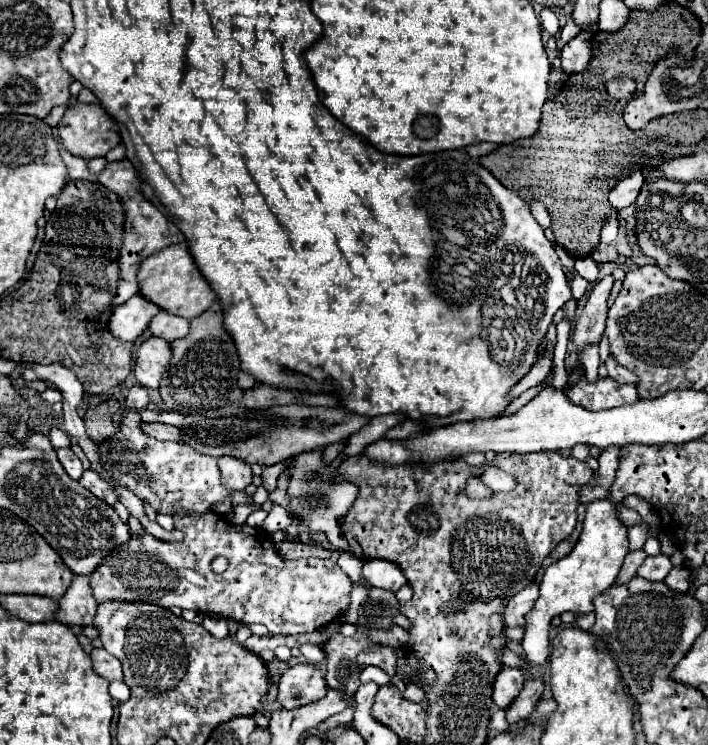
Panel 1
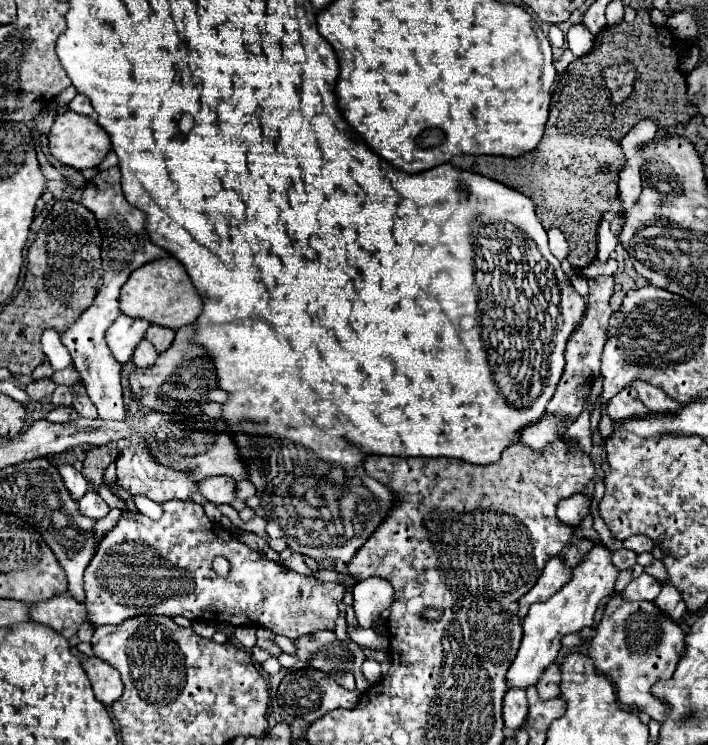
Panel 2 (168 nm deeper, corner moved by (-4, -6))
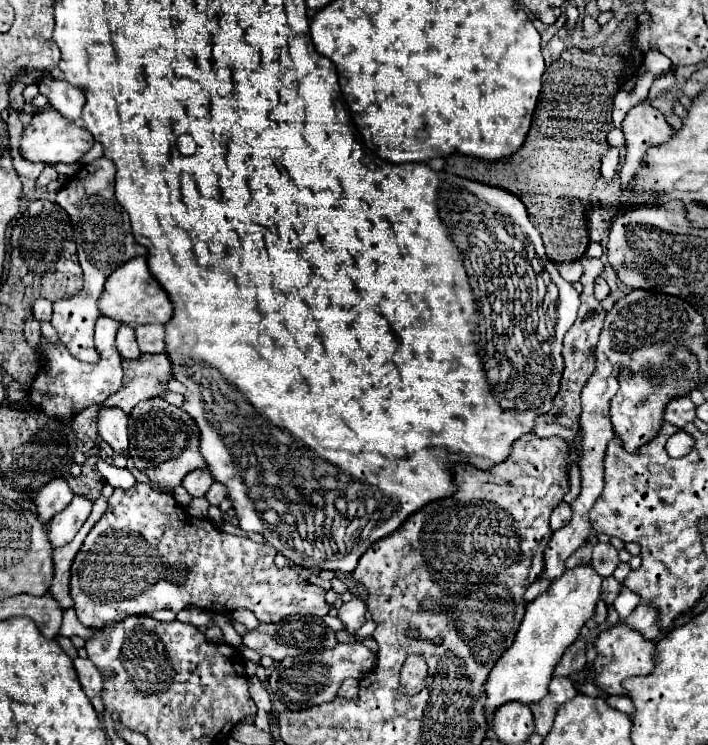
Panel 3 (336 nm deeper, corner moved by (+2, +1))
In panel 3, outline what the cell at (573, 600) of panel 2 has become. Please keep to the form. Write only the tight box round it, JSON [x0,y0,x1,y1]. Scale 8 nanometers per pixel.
[485,565,603,725]

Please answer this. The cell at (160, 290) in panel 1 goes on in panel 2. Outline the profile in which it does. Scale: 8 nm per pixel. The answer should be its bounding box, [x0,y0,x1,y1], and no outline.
[121,256,203,328]

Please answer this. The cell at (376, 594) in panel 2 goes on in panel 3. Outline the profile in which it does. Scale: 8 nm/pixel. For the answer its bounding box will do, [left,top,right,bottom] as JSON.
[337,597,367,637]

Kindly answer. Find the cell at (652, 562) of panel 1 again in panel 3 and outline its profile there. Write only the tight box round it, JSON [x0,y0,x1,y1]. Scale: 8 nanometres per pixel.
[615,587,639,619]

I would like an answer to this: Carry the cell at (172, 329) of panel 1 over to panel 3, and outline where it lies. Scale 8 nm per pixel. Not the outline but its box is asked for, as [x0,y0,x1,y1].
[135,325,165,353]

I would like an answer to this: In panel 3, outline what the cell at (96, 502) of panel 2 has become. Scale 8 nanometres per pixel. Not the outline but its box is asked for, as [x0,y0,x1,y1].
[47,497,93,549]

